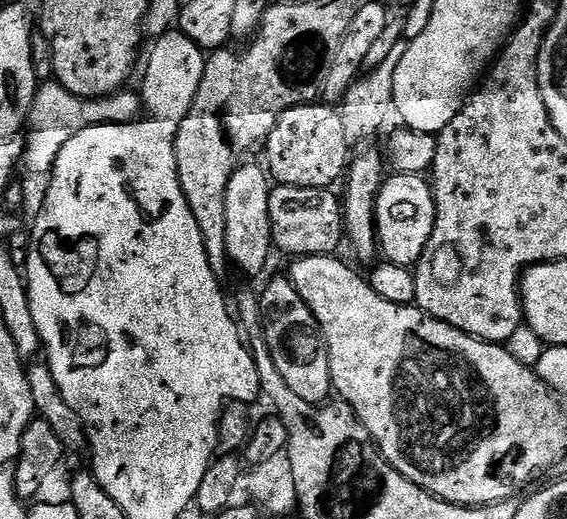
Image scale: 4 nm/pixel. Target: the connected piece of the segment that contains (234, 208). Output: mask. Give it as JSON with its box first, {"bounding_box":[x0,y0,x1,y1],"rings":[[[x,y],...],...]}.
{"bounding_box":[224,164,274,277],"rings":[[[239,164],[235,169],[232,179],[228,179],[228,191],[224,195],[224,216],[228,222],[226,255],[233,268],[235,265],[240,272],[254,277],[269,263],[274,249],[268,215],[272,178],[261,164],[246,164]]]}

